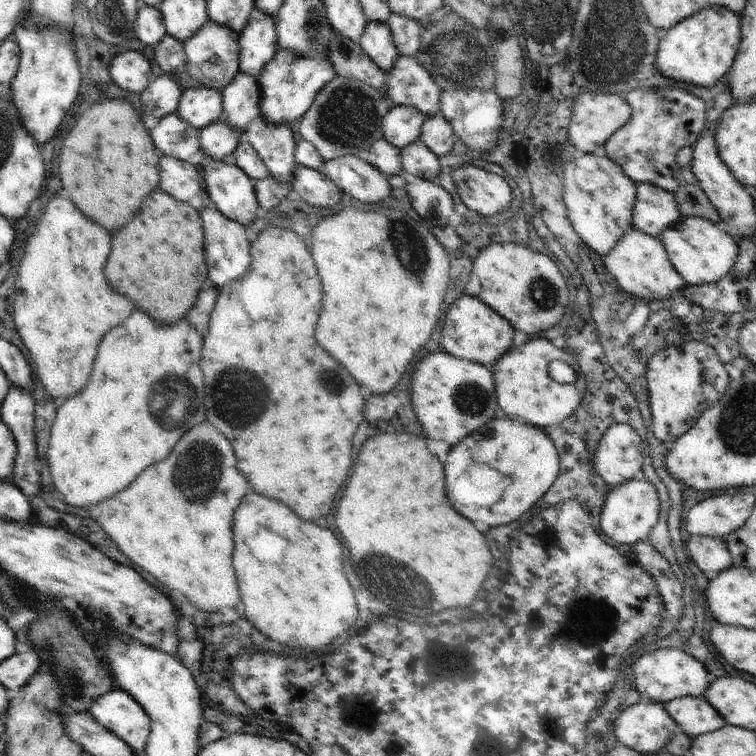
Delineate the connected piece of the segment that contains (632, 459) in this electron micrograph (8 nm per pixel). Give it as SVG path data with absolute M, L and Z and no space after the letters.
M612 424L596 448L594 466L610 488L641 476L642 439L629 424Z

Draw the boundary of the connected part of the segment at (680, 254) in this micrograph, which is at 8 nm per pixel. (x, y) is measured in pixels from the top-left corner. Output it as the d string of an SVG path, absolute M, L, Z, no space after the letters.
M698 216L678 219L663 230L658 239L664 244L668 260L686 285L716 284L732 270L739 258L740 245L726 231Z

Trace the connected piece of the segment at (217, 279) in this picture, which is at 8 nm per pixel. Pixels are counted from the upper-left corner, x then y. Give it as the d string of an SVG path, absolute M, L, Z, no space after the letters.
M206 207L199 213L204 220L204 228L206 228L206 244L208 244L206 264L208 264L208 278L210 278L208 284L222 289L230 281L238 280L244 274L248 274L251 263L251 243L247 238L246 227L226 218L220 210Z

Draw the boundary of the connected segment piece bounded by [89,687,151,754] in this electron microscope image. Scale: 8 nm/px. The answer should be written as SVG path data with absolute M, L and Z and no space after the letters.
M114 688L110 694L98 698L90 706L89 713L106 730L124 740L136 754L144 752L151 720L144 708L128 692Z

